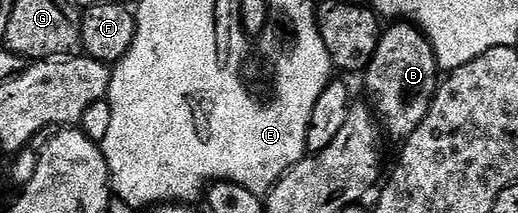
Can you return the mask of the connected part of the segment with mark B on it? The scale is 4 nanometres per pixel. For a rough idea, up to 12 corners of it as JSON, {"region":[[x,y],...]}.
{"region":[[395,22],[365,69],[382,131],[411,136],[441,83],[427,32]]}

